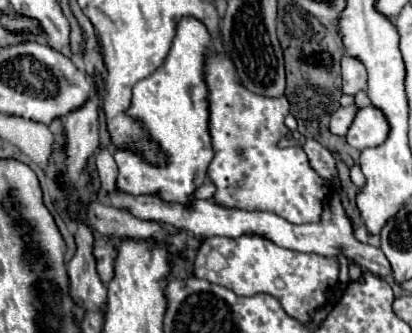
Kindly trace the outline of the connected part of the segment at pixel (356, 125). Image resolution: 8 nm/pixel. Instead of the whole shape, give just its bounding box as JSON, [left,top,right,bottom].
[347,106,391,150]

